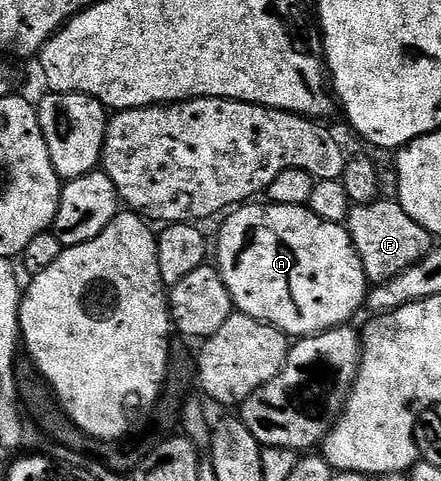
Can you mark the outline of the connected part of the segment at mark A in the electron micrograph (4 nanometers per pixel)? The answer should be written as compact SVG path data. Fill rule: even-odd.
M260 201L237 206L229 214L233 215L221 225L220 240L214 243L214 259L217 259L215 262L235 310L241 315L254 317L259 323L277 327L289 337L321 335L324 331L351 324L360 307L362 311L365 306L370 282L347 226L322 221L322 217L308 207L274 202L267 206L263 207Z

